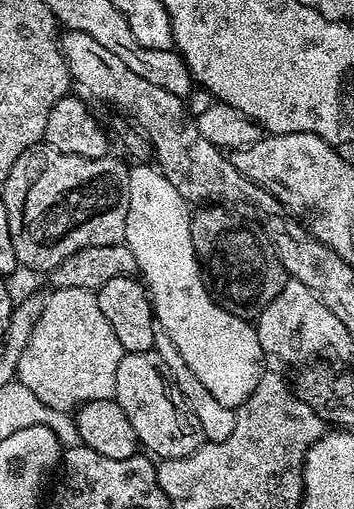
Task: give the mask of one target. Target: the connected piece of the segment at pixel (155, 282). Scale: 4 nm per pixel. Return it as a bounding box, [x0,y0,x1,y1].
[125,161,262,409]

